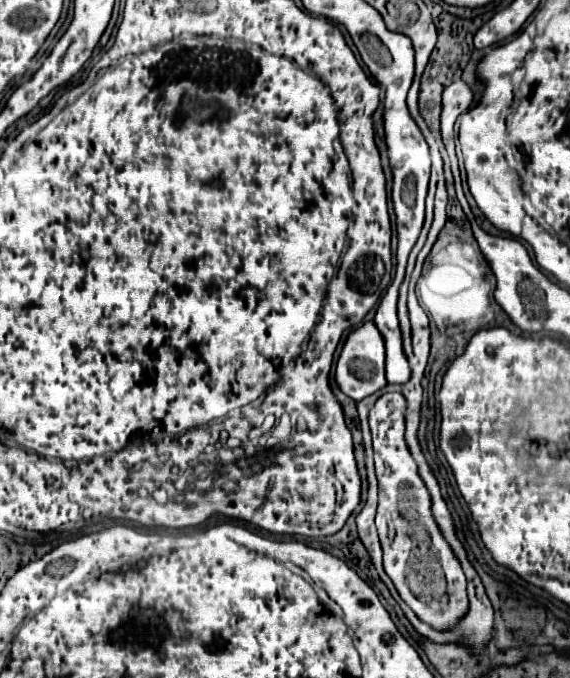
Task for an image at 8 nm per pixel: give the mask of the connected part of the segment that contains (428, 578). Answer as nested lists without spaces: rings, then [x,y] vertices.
[[[385,393],[369,411],[379,481],[375,525],[383,547],[385,573],[393,579],[401,599],[417,613],[421,621],[441,629],[465,615],[465,575],[459,559],[433,517],[431,495],[405,443],[405,409],[407,401],[401,393]]]

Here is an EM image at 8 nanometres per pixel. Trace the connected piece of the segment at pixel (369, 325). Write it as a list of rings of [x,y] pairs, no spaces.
[[[365,321],[361,327],[357,327],[347,337],[341,357],[337,361],[335,379],[339,383],[339,389],[353,401],[361,401],[387,385],[385,381],[385,341],[373,321]]]

